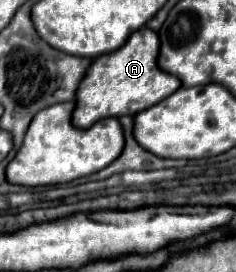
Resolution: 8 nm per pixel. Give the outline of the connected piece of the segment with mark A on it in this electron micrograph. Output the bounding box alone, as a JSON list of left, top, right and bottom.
[73,26,181,128]

